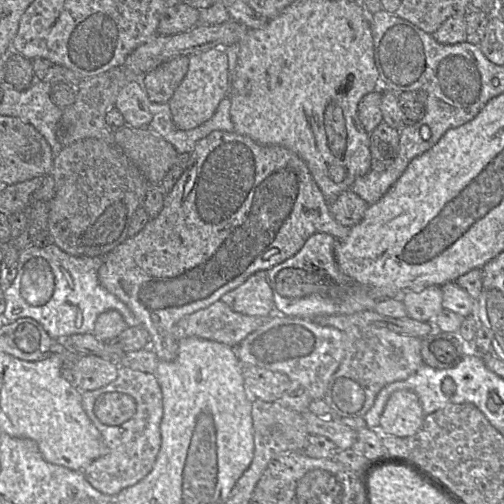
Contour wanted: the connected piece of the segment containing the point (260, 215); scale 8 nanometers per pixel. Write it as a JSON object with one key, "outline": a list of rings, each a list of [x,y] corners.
{"outline":[[[213,131],[200,139],[190,154],[186,169],[171,191],[165,195],[160,213],[149,220],[145,227],[134,237],[127,238],[103,257],[98,270],[98,280],[102,287],[125,303],[134,316],[150,334],[150,349],[160,361],[173,361],[177,356],[178,341],[172,335],[173,326],[184,316],[204,309],[220,300],[223,294],[242,284],[250,275],[268,270],[296,254],[306,240],[314,233],[324,232],[336,239],[347,236],[349,228],[337,222],[329,211],[329,202],[313,179],[306,163],[294,152],[276,145],[261,145],[247,136],[227,131]]]}

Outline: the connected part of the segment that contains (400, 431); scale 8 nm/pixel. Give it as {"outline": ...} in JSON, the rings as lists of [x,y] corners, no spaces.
{"outline":[[[397,390],[384,406],[378,431],[382,435],[411,438],[421,428],[424,417],[418,396],[410,390]]]}

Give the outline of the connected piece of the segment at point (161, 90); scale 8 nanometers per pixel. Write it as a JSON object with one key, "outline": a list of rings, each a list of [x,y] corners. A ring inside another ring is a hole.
{"outline":[[[176,56],[141,77],[150,102],[167,103],[185,77],[189,56]]]}

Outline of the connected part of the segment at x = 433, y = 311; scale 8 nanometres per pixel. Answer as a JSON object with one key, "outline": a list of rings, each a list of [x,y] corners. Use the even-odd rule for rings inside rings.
{"outline":[[[428,286],[419,291],[406,291],[400,295],[408,316],[422,322],[432,322],[444,309],[441,286]]]}

